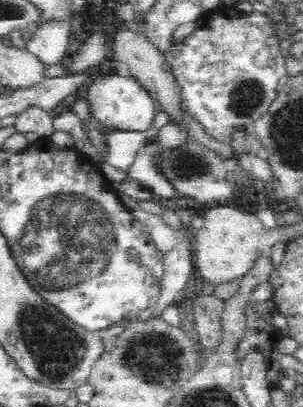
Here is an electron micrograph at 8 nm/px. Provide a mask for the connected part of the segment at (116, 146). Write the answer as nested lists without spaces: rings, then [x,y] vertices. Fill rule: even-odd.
[[[157,111],[154,125],[146,131],[111,131],[108,132],[108,144],[110,144],[110,153],[108,153],[108,163],[117,170],[128,173],[133,165],[136,150],[145,143],[151,141],[156,136],[159,129],[169,124],[168,117]]]

